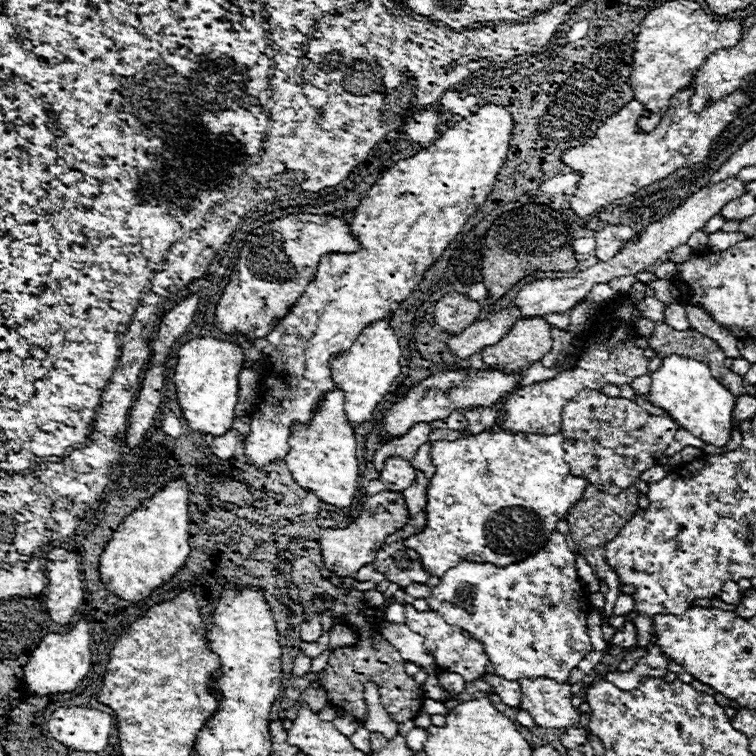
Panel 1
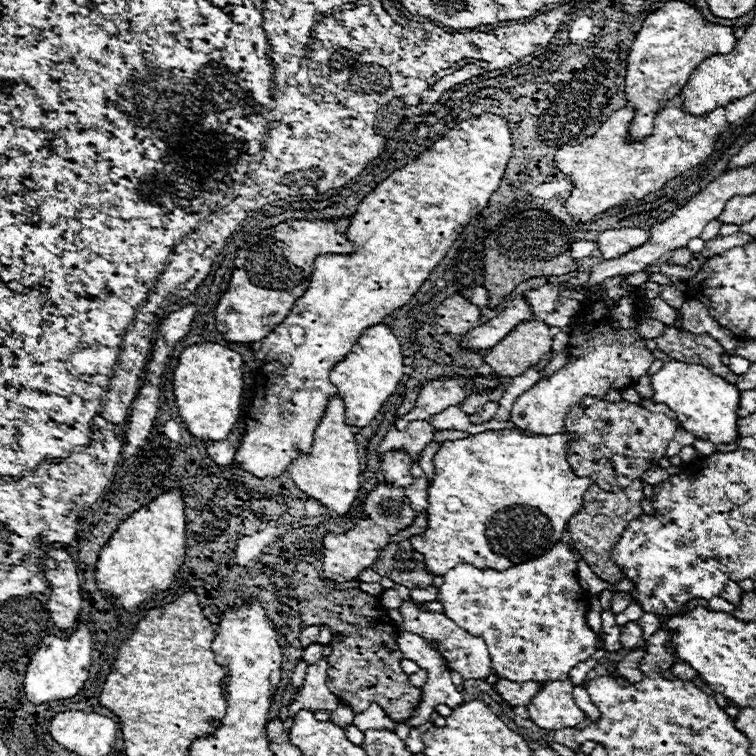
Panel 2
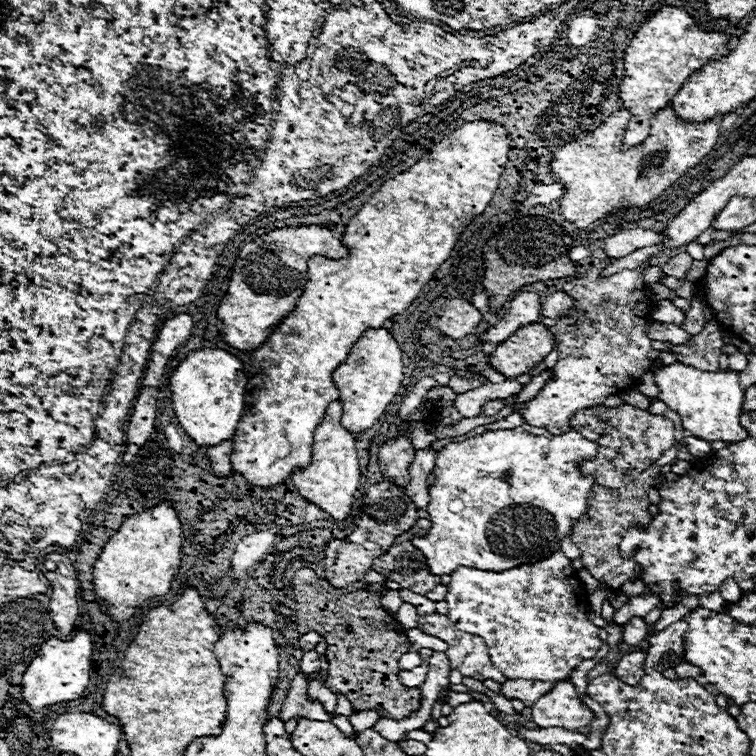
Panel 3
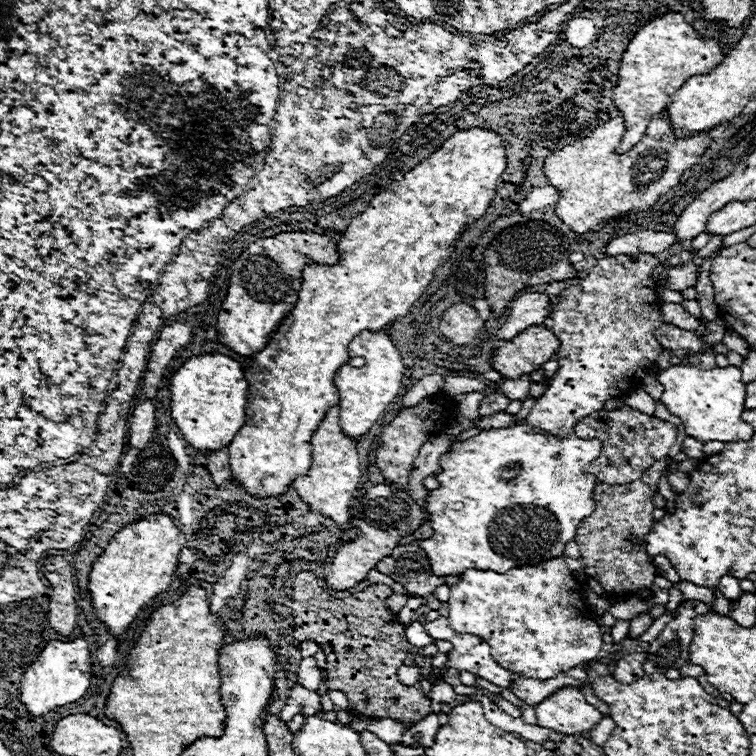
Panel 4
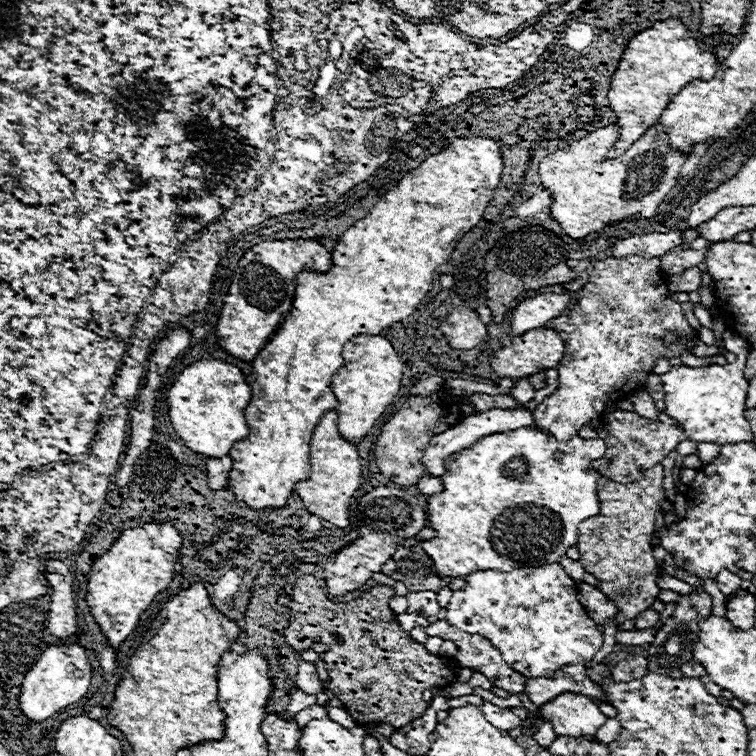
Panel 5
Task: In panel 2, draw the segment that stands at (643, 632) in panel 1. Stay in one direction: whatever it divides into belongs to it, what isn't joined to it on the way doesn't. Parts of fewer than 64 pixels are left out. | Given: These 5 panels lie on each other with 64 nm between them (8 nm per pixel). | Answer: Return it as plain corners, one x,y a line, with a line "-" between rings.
646,612
638,622
640,622
642,630
644,630
644,640
648,640
660,628
660,616
654,614
654,612

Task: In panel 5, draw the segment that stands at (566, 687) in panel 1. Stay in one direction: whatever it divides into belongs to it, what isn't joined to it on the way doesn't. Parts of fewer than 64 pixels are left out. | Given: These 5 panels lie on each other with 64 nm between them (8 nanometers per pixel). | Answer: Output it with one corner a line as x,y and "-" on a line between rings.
562,694
552,702
540,706
544,718
554,724
556,736
596,736
598,728
608,720
596,704
580,694

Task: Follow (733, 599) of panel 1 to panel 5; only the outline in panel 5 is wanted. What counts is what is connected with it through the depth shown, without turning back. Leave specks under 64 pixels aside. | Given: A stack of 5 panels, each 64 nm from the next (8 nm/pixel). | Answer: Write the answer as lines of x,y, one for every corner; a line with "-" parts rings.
722,568
722,570
718,572
718,576
716,576
716,584
718,584
718,588
720,588
722,594
730,596
730,592
738,592
738,588
740,588
740,584
742,584
742,578
738,578
734,572

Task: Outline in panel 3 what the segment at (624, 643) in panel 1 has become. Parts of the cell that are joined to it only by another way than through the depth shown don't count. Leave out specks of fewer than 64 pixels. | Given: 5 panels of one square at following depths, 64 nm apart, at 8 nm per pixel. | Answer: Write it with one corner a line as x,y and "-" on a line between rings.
632,618
626,626
624,626
624,642
628,644
638,644
646,638
648,632
648,624
644,622
644,618

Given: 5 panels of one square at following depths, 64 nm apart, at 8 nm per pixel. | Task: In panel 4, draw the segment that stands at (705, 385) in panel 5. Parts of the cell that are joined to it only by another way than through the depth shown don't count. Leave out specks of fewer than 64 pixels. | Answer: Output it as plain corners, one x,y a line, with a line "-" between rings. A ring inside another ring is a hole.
728,331
723,338
722,343
731,351
740,354
742,357
746,357
750,350
748,343
734,331
-
670,366
668,370
658,374
660,384
664,386
664,394
660,402
666,410
682,420
682,426
688,436
708,442
744,442
752,438
752,428
742,420
746,384
742,382
740,366
712,368
700,370
696,366

